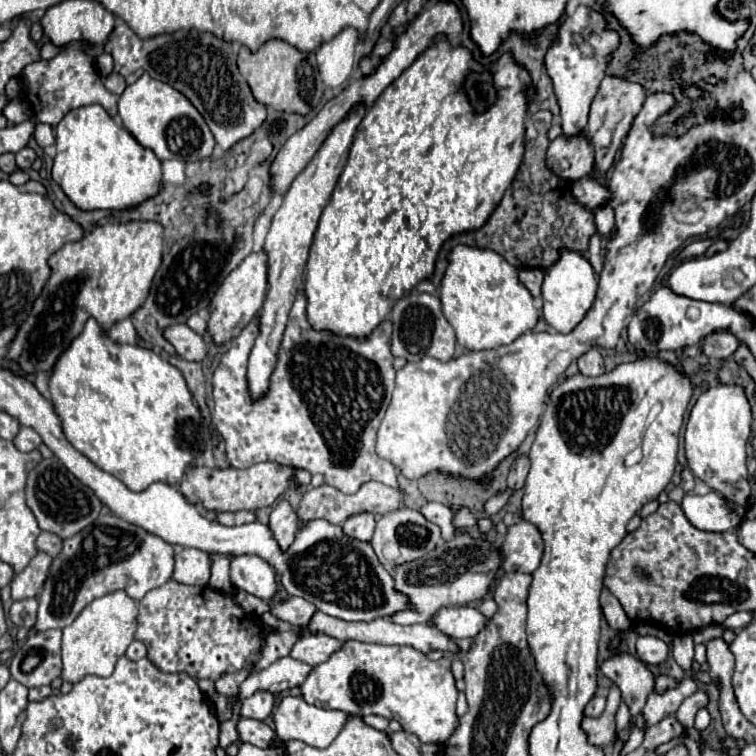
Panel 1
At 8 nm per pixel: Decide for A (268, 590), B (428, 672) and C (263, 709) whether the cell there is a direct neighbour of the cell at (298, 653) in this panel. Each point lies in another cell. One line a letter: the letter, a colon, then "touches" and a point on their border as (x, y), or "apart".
A: apart
B: touches (329, 656)
C: apart

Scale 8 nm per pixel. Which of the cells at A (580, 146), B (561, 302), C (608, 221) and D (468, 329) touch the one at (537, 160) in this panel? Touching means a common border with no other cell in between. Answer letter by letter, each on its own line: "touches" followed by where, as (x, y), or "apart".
A: touches (550, 169)
B: touches (560, 256)
C: touches (594, 222)
D: touches (481, 249)

